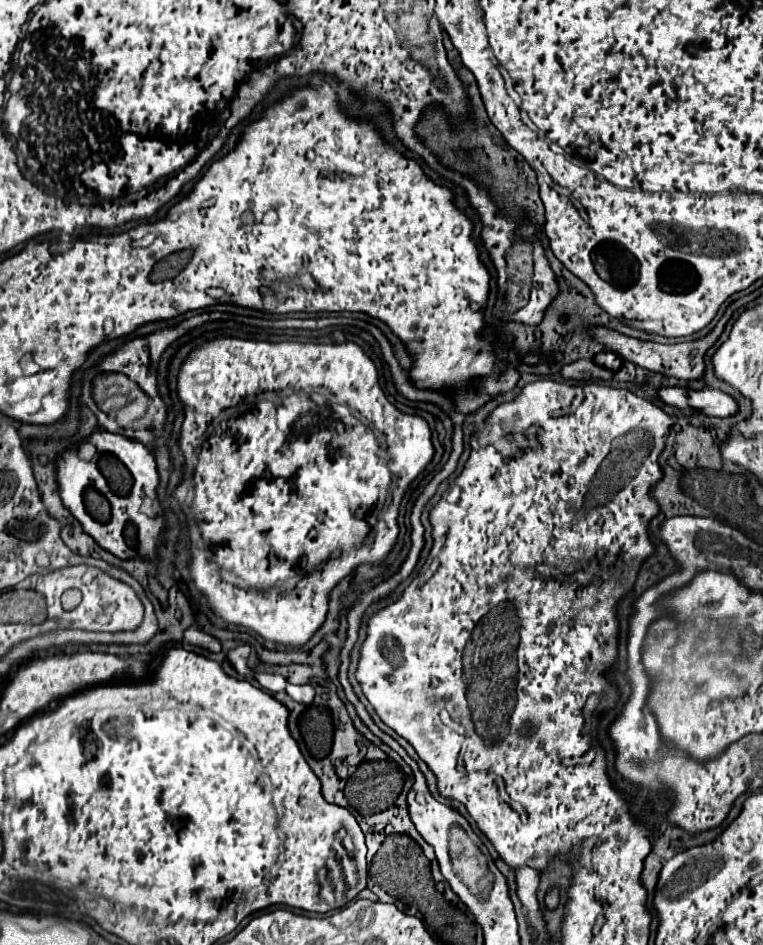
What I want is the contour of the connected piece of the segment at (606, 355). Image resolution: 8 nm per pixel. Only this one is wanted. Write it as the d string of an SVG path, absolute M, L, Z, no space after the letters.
M613 351L597 353L597 355L593 357L593 361L595 361L597 365L601 365L601 367L611 369L611 371L617 371L617 369L623 365L623 357L619 357L619 355L617 355L617 353L613 353Z

